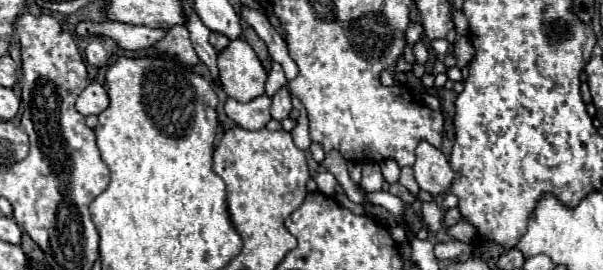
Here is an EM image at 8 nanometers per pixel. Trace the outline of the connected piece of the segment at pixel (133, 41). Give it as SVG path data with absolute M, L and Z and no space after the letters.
M106 21L106 23L78 23L76 33L86 37L90 33L94 35L106 35L110 39L114 39L122 49L146 49L156 45L166 31L158 29L158 27L144 27L144 25L126 25L126 23L114 23L114 21Z

